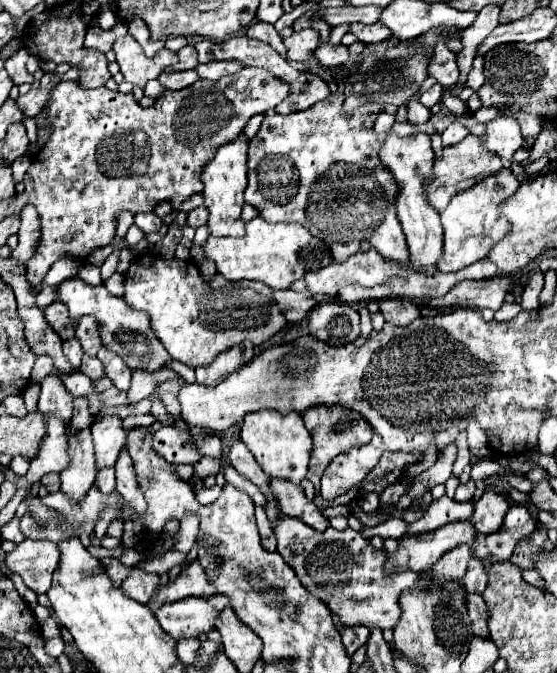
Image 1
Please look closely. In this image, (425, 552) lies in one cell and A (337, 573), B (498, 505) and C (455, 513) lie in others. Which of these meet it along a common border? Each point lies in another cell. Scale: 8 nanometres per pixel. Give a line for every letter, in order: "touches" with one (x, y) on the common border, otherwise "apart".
A: touches (400, 570)
B: touches (473, 526)
C: touches (438, 528)

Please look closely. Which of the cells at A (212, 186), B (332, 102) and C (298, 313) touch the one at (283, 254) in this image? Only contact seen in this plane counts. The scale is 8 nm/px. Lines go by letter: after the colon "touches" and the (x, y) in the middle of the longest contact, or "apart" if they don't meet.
A: touches (231, 236)
B: touches (304, 227)
C: touches (281, 289)

